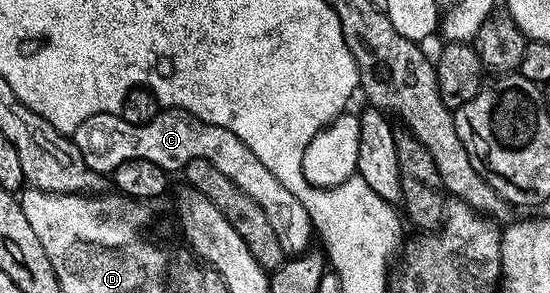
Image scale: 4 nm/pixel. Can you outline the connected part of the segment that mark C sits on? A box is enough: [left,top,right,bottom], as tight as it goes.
[75,111,315,255]

